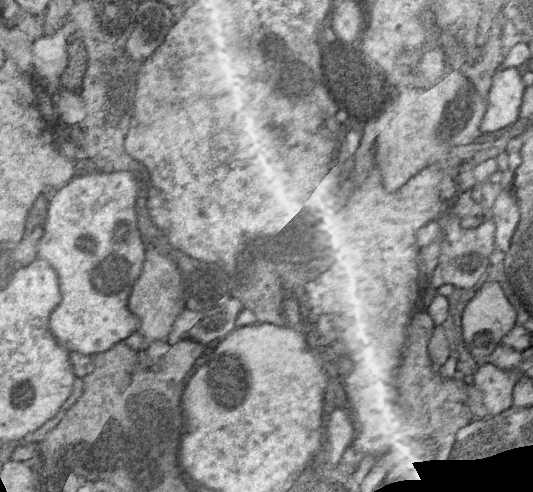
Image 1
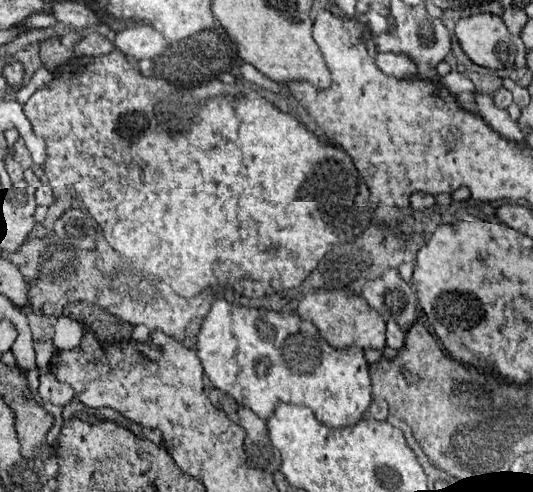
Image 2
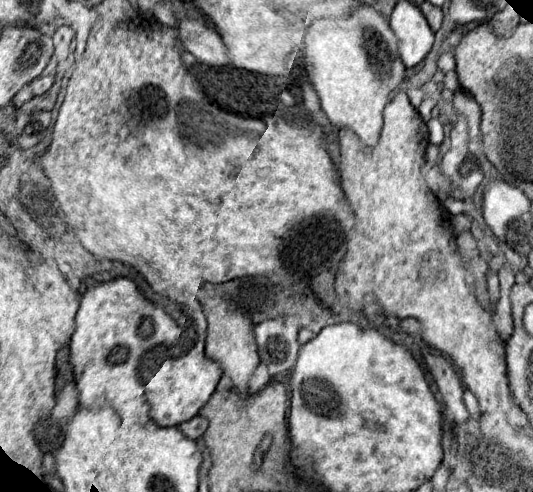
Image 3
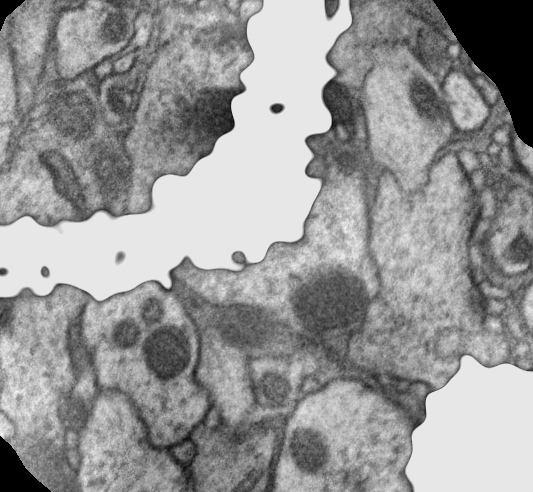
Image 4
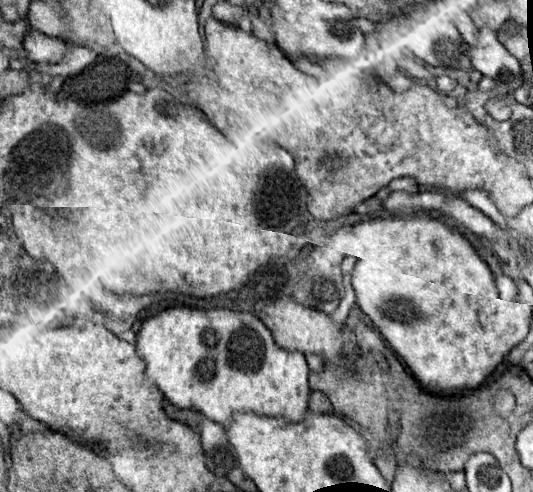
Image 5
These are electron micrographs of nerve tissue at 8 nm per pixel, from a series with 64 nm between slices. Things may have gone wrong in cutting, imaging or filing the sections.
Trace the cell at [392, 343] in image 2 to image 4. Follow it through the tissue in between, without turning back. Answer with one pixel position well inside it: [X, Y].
[260, 412]

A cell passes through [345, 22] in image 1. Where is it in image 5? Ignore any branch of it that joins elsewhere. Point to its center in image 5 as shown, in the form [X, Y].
[75, 58]

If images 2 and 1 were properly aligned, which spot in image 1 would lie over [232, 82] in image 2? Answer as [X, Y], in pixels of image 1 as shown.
[340, 122]

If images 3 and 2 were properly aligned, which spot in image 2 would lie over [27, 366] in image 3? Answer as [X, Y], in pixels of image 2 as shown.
[195, 424]

